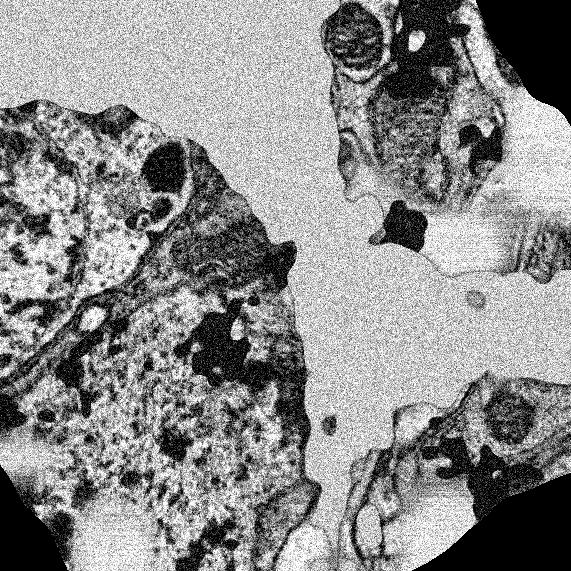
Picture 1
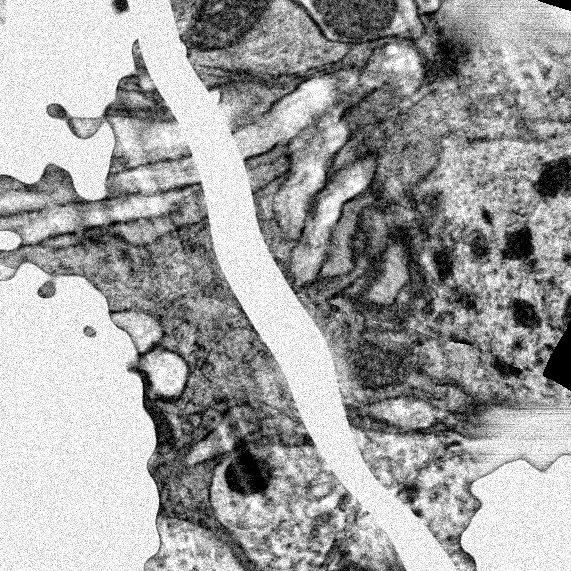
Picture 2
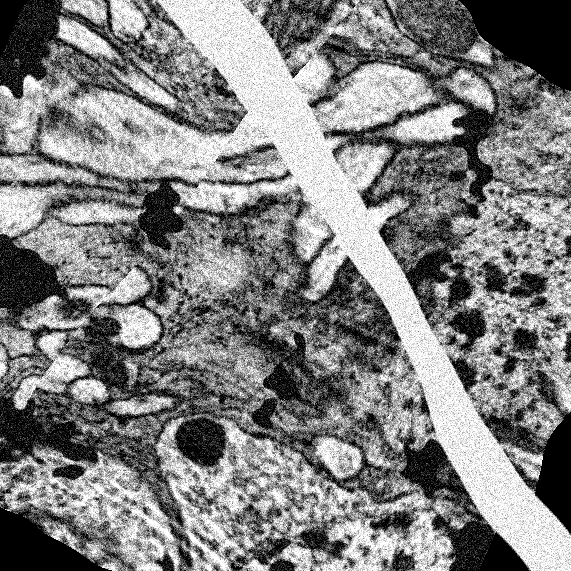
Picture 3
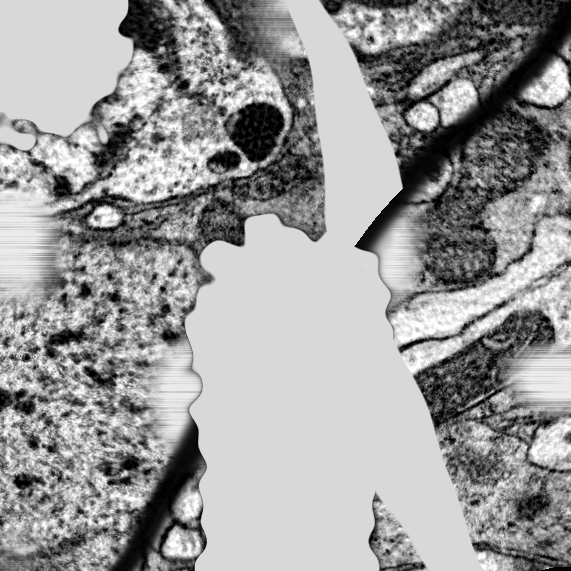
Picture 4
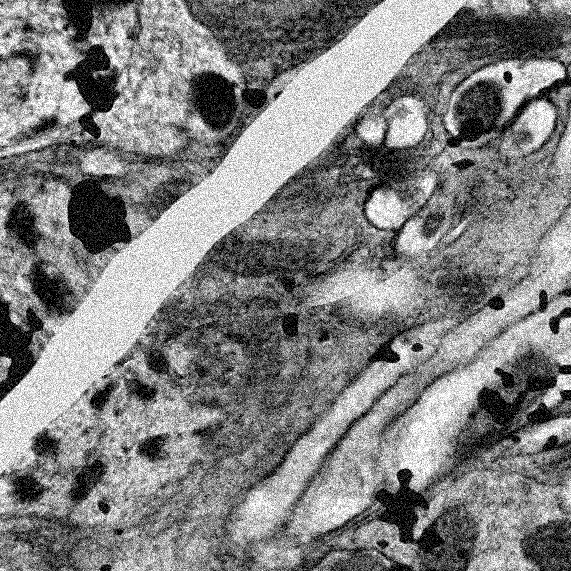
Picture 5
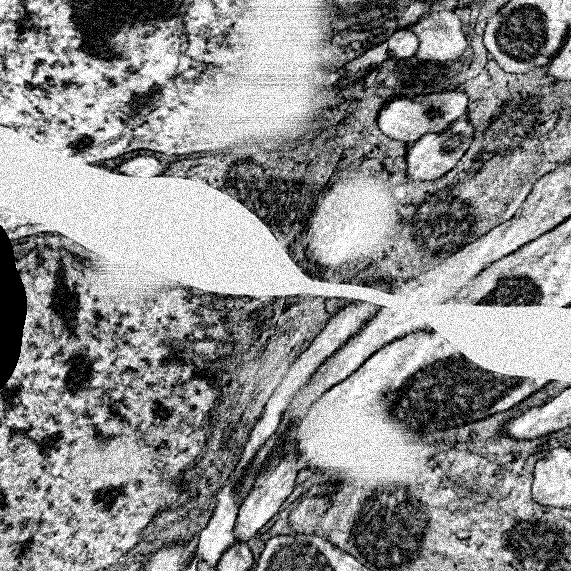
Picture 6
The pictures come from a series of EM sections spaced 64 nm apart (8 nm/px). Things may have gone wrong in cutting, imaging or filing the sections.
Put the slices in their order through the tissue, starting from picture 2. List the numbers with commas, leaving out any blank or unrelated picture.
2, 3, 5, 6, 4, 1

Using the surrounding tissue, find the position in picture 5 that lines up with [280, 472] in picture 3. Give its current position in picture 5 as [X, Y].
[153, 122]

